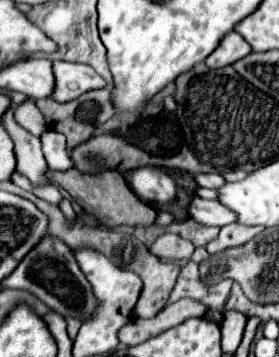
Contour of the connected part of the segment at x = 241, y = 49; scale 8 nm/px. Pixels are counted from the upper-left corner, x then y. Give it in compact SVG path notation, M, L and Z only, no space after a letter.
M230 31L228 35L224 35L222 43L218 43L214 53L206 57L204 63L208 67L226 67L232 65L236 59L242 59L242 55L248 55L250 51L250 45L236 31Z

